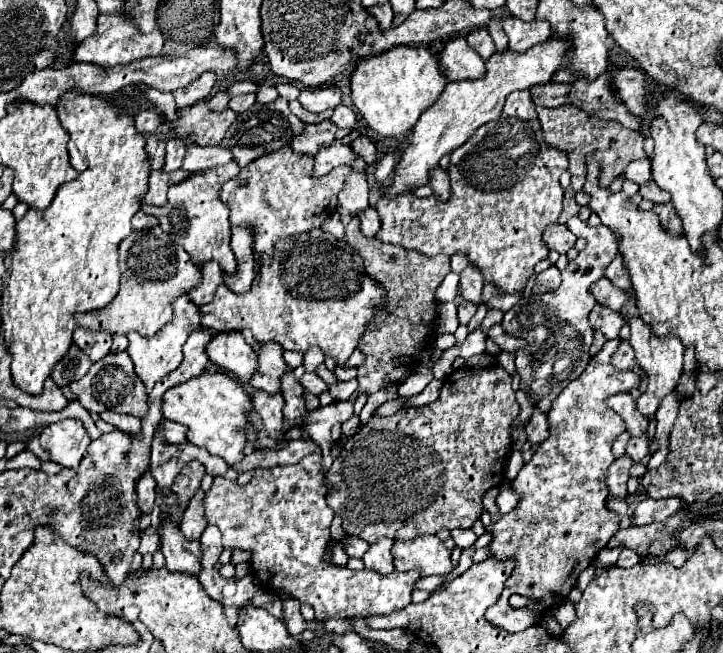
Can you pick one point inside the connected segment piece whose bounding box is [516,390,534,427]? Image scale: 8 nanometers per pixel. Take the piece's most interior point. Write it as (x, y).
(526, 408)

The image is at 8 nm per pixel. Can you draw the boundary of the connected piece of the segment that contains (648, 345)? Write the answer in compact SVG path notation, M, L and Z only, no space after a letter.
M628 316L626 322L630 324L630 330L632 330L630 344L634 348L636 362L646 372L646 378L648 378L648 388L644 394L638 396L636 402L638 402L638 410L646 418L650 418L658 410L660 400L676 388L676 382L680 380L680 374L682 374L682 356L686 348L684 344L680 344L680 340L676 340L676 336L664 336L664 340L660 340L660 336L652 336L652 328L648 328L648 324L644 324L638 316Z

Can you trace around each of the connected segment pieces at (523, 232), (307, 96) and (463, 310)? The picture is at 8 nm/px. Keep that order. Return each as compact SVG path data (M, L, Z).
M512 92L504 104L502 116L480 126L466 144L450 154L448 176L452 192L446 202L438 200L436 196L416 198L414 192L404 192L396 198L388 198L382 184L374 184L374 188L370 190L370 206L378 210L382 224L376 238L380 242L398 244L428 256L452 256L454 252L464 252L470 264L484 274L486 282L492 282L500 290L510 294L524 290L528 278L534 274L534 266L540 260L548 258L548 248L542 242L542 232L546 226L558 222L564 200L560 174L568 168L566 154L558 148L546 146L534 108L536 106L530 98L530 92Z
M322 86L322 88L302 88L298 102L310 112L324 112L326 108L336 108L340 104L342 92L338 86Z
M462 300L460 306L458 306L458 320L460 320L460 324L468 324L468 320L470 320L474 314L476 314L476 304Z

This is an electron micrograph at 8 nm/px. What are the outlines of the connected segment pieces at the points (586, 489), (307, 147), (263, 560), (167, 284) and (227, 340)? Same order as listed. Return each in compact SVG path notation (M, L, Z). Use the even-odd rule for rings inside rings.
M620 338L608 340L590 360L588 368L554 400L548 412L550 438L538 446L532 460L524 464L512 482L522 500L516 510L500 516L492 526L494 540L488 545L490 557L516 562L498 602L486 614L494 626L506 632L520 632L534 624L532 610L526 608L526 618L520 618L520 612L508 606L512 594L540 598L546 610L556 608L568 598L580 572L590 566L596 552L620 530L620 516L606 508L606 470L614 462L612 442L626 430L626 424L606 406L606 398L616 392L628 392L640 384L640 378L634 372L622 372L610 364L618 344Z
M324 120L320 124L304 124L304 132L300 136L292 136L292 150L294 152L306 152L306 154L316 154L320 146L330 146L334 142L334 132L336 124L330 120Z
M312 452L308 456L304 456L298 464L292 464L292 466L274 466L274 468L256 468L254 476L250 478L248 484L240 486L238 482L234 480L226 480L224 476L214 476L214 484L212 488L206 492L206 498L204 498L204 508L206 508L206 520L208 524L216 524L222 532L222 544L224 548L242 548L242 550L248 550L252 552L252 560L250 560L250 566L252 566L252 574L260 580L262 588L270 590L270 592L284 592L284 594L290 594L294 598L298 598L300 602L306 602L314 608L314 614L316 614L316 620L322 622L326 618L348 618L348 616L388 616L404 606L408 606L412 602L412 590L414 590L414 584L422 578L420 572L398 572L398 570L392 570L390 574L382 576L378 572L372 572L372 570L360 570L360 572L354 572L354 570L348 570L348 568L338 568L334 564L328 564L324 562L324 550L330 542L330 522L334 518L334 512L332 508L326 504L326 488L324 488L324 474L322 474L322 452Z
M152 226L146 230L132 230L128 234L128 238L122 240L122 244L120 244L120 270L122 270L120 292L116 294L112 304L108 304L108 308L102 308L100 312L80 314L78 326L88 328L88 330L106 330L110 334L128 334L130 330L136 330L142 336L154 336L172 318L172 302L180 294L186 294L190 288L198 286L202 282L200 268L194 266L194 262L184 252L184 248L174 244L174 240L160 226Z
M214 332L210 344L206 344L206 354L216 366L226 368L244 384L256 372L258 356L240 332Z

